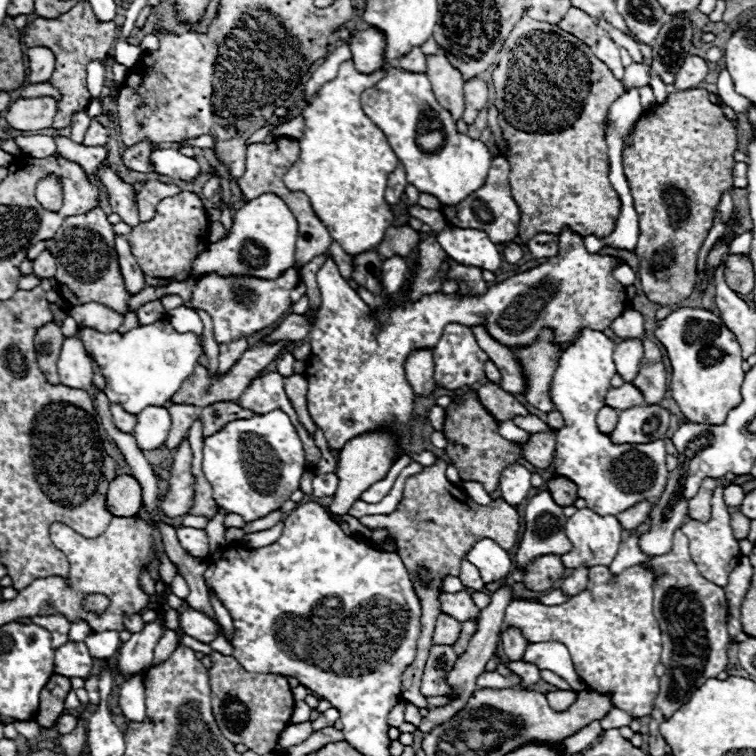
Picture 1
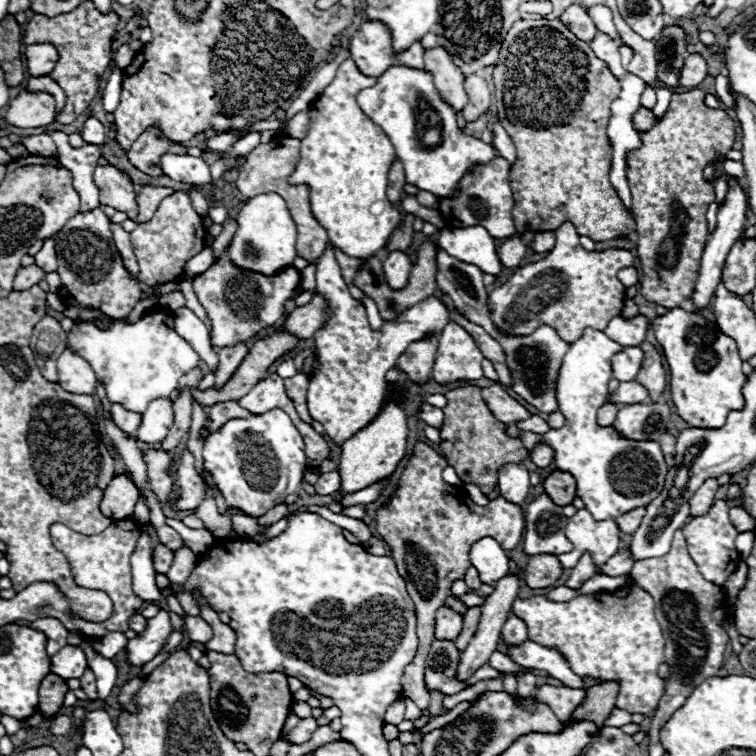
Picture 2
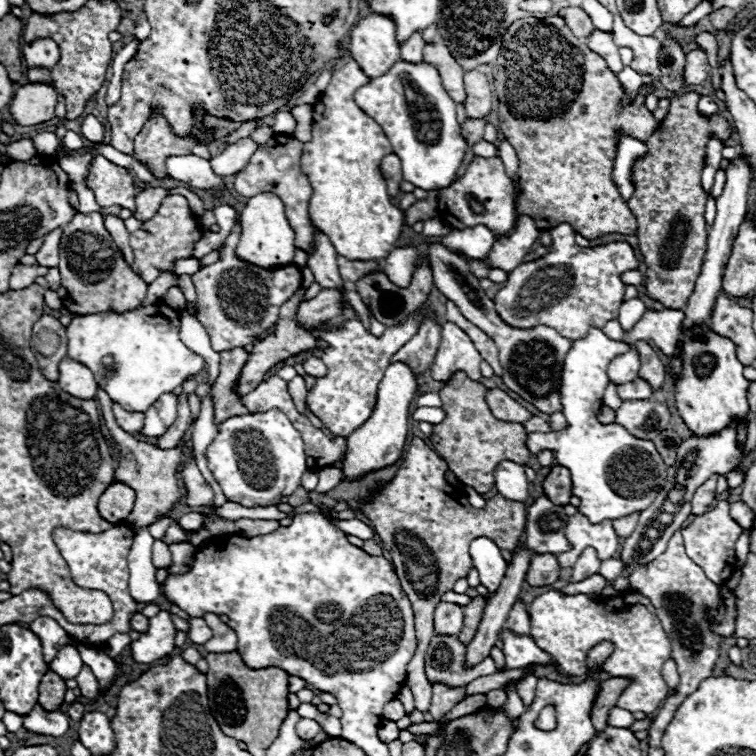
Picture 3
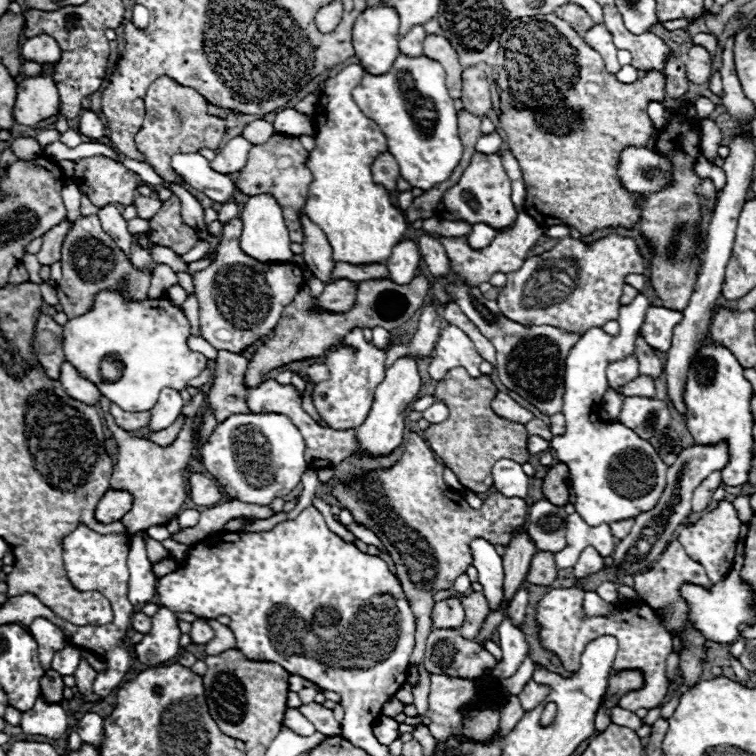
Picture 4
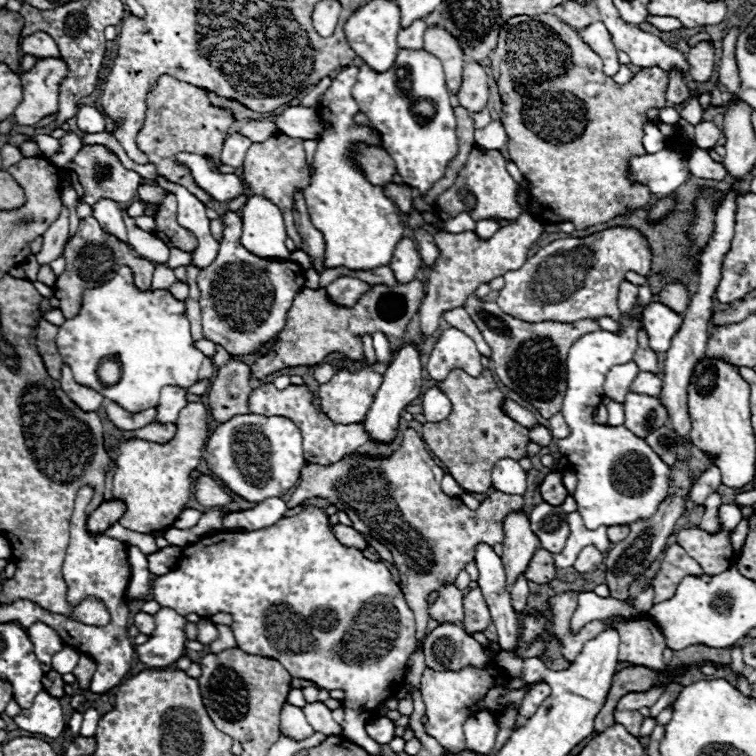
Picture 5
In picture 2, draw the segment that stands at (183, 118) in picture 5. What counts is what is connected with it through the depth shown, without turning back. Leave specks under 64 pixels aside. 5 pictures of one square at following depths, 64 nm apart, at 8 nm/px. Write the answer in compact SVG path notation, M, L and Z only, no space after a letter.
M150 130L150 132L144 132L132 144L132 148L126 152L126 158L140 172L150 174L150 176L162 176L160 156L164 152L186 152L186 148L184 146L178 146L176 142L162 140L162 138L156 136L154 130Z

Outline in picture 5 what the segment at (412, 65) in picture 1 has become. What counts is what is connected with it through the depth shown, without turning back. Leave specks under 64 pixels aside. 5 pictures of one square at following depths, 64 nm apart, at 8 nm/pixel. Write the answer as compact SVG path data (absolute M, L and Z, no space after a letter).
M416 20L412 26L398 32L398 46L400 48L422 48L426 24L424 20Z

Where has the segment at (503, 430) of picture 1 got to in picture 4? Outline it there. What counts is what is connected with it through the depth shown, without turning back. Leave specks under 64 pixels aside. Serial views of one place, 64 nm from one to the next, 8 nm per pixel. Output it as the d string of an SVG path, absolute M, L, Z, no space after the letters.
M638 294L628 305L620 307L619 323L620 334L618 336L610 336L606 334L602 328L590 328L568 352L566 356L566 372L564 372L564 408L562 414L566 416L566 432L562 436L552 436L552 440L544 440L540 436L530 436L528 438L527 447L530 454L540 454L544 450L554 448L558 462L564 462L570 468L570 478L572 478L572 490L576 494L576 512L586 520L586 524L590 526L598 526L602 522L610 524L610 522L618 522L618 520L626 520L626 518L636 518L642 512L648 512L654 508L658 496L662 494L664 486L666 486L666 464L662 462L662 458L658 456L658 452L654 450L654 446L648 440L638 438L634 432L630 432L626 426L616 424L616 422L602 422L598 420L600 412L600 402L602 396L608 388L608 380L606 380L606 368L608 364L622 360L624 356L634 352L634 342L636 342L636 334L638 328L644 320L644 312L648 308L648 300L646 296Z

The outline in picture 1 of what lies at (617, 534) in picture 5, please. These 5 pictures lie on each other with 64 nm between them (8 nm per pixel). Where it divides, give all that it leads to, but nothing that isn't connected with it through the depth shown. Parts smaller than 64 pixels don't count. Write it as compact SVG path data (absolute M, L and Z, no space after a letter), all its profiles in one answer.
M642 500L642 502L634 504L634 508L628 508L626 512L620 512L618 514L618 522L626 530L636 530L644 522L644 518L648 516L650 508L652 508L652 504L648 500Z

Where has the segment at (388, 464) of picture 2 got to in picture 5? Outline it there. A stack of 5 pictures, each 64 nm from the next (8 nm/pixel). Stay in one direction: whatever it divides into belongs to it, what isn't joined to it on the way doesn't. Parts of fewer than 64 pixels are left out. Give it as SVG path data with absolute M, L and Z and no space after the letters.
M402 346L402 350L396 354L388 370L384 372L384 380L378 388L378 394L374 398L374 404L370 406L370 412L366 414L364 430L370 434L372 440L388 444L396 438L398 434L398 424L400 424L400 414L402 410L420 394L422 386L422 364L418 360L418 350L414 346Z

